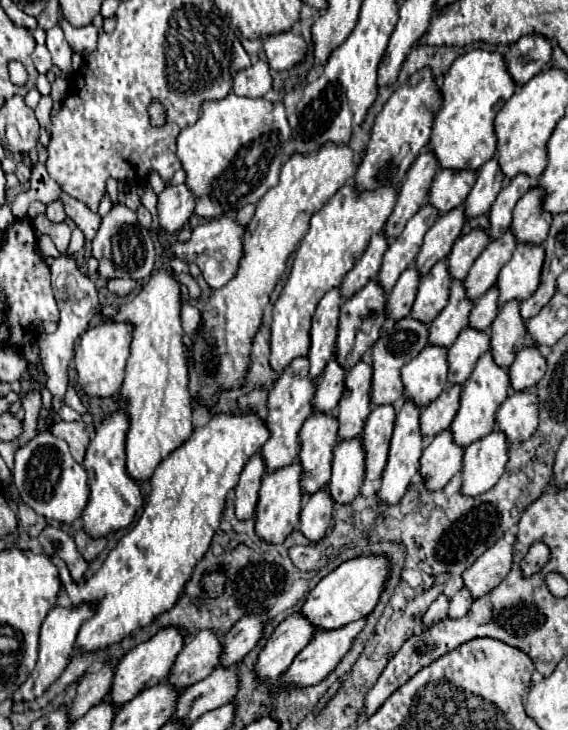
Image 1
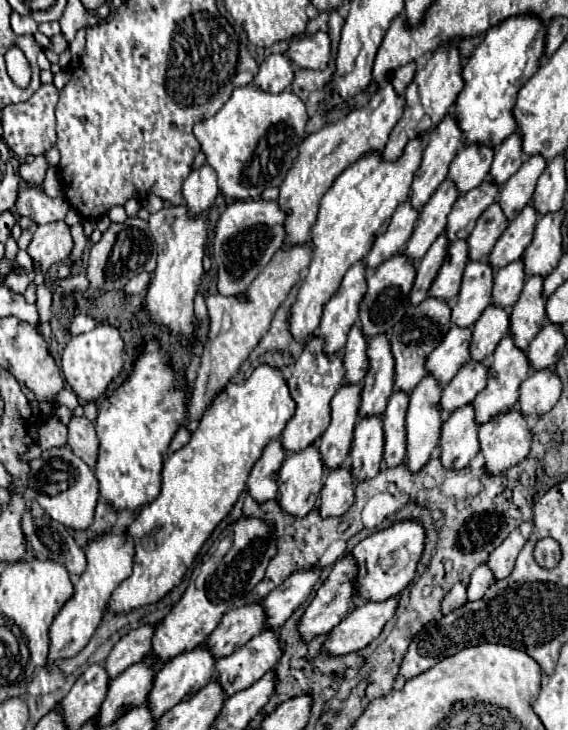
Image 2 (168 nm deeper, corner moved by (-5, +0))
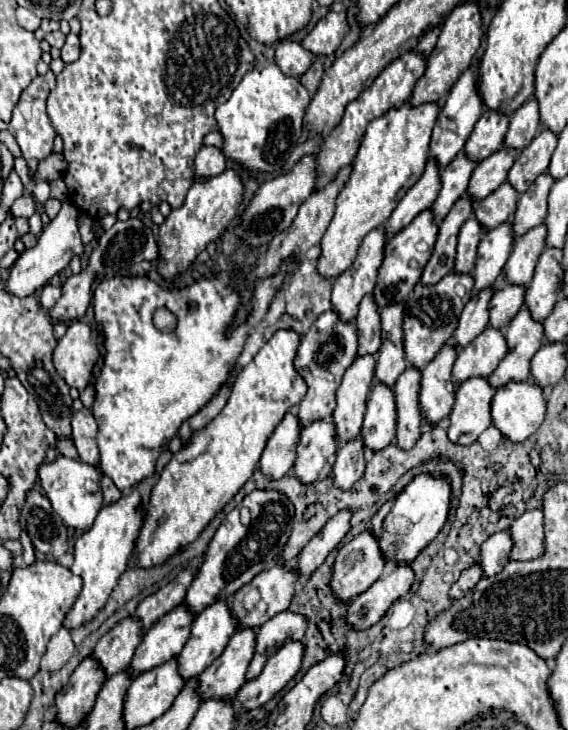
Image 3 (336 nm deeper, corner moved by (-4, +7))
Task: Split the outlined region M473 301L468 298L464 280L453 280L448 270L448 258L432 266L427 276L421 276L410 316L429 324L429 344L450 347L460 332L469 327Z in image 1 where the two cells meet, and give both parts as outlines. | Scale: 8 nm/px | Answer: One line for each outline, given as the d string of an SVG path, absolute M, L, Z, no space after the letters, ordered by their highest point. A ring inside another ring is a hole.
M448 258L432 266L427 276L421 276L410 316L429 324L446 307L453 278L448 270Z
M453 280L446 307L429 323L429 344L450 347L460 332L469 327L473 301L468 298L464 280Z

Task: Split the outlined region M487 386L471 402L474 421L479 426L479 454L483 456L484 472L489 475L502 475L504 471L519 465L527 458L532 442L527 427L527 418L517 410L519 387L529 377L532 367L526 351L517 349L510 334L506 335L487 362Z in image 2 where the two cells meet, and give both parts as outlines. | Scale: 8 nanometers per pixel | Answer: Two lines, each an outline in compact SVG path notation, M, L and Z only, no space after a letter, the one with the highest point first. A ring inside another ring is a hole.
M510 334L506 335L493 352L492 357L487 362L487 386L483 388L475 400L471 402L474 410L474 421L478 426L485 425L492 421L494 417L512 411L518 406L519 387L521 383L529 377L532 367L526 357L526 351L517 349Z
M517 407L480 425L479 454L483 456L485 474L502 475L507 469L519 465L527 458L530 442L532 436L527 418Z

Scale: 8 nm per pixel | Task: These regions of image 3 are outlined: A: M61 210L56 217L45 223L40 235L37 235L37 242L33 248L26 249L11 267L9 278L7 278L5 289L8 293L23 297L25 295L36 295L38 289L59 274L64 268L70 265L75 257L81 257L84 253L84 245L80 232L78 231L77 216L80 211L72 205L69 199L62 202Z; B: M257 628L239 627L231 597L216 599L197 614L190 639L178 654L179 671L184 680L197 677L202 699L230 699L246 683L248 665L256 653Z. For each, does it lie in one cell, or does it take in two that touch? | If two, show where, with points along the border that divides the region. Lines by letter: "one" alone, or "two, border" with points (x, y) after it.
A: one
B: two, border (239, 627), (228, 639), (225, 648), (219, 656), (196, 676)

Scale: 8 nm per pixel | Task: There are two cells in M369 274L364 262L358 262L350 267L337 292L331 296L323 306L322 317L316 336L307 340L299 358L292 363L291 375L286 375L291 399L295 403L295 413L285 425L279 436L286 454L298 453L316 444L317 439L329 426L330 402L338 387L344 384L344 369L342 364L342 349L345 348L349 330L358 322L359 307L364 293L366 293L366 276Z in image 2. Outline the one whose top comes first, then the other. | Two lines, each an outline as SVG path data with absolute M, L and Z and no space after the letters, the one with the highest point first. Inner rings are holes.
M364 262L350 267L337 292L323 306L322 317L316 336L323 340L323 351L333 356L345 348L349 330L358 322L359 307L366 293L366 276L369 274Z
M313 336L304 344L304 349L299 358L292 363L291 375L286 375L286 382L289 388L291 399L295 403L295 413L291 420L285 425L285 429L279 436L286 454L298 453L316 444L317 439L329 426L330 402L335 396L338 387L344 384L344 369L342 354L335 353L330 356L323 351L323 340Z

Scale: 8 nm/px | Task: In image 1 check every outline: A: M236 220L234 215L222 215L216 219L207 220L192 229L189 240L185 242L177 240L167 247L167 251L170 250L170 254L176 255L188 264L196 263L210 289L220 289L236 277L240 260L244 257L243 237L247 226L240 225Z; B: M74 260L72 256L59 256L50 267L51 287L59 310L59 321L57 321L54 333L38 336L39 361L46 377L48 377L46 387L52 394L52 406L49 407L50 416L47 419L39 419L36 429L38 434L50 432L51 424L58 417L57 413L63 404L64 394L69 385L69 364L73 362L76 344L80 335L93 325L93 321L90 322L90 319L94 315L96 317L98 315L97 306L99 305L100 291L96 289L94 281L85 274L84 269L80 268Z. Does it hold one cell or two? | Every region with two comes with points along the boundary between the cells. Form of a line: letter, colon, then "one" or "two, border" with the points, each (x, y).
A: one
B: one

